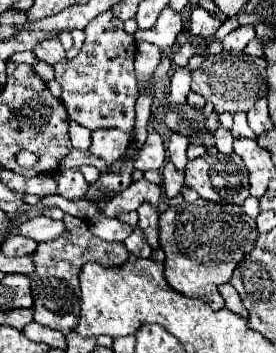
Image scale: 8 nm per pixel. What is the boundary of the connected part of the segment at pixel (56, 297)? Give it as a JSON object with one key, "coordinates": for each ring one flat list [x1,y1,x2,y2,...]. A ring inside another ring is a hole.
{"coordinates":[[64,216,64,224,68,230,64,236,38,244,34,252,36,272,30,274,30,286,34,296,34,320,68,334,76,328,80,318,80,286,78,286,78,272,84,262,100,262,104,266,120,266,128,260,128,250,122,242,106,242,98,236,90,234,86,218]]}

